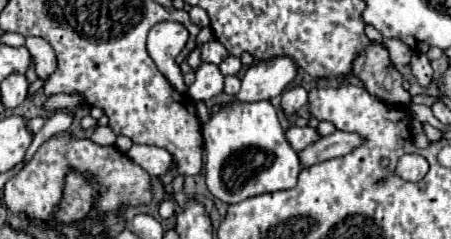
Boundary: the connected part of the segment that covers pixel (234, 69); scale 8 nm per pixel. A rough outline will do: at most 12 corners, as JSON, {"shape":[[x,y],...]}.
{"shape":[[226,57],[218,67],[220,73],[236,75],[242,63],[238,57]]}

